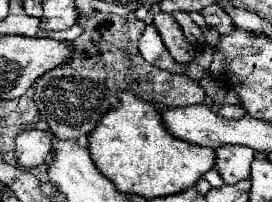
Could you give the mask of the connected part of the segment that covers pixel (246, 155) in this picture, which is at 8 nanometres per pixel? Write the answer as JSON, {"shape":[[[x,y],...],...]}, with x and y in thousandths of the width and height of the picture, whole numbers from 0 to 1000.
{"shape":[[[813,728],[798,738],[790,827],[835,916],[915,886],[930,748],[915,728]]]}

